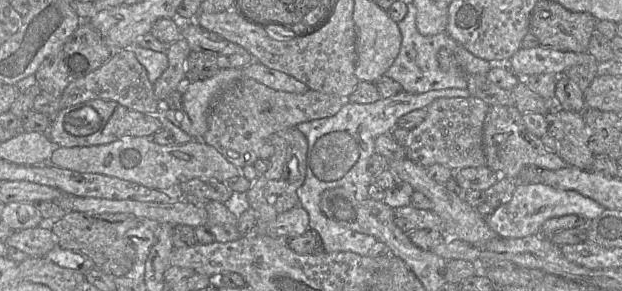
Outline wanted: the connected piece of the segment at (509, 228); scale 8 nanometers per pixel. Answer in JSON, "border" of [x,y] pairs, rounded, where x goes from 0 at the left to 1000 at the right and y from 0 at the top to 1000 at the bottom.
{"border":[[[831,632],[820,691],[799,711],[781,756],[802,814],[841,818],[868,804],[873,766],[884,749],[928,735],[949,759],[969,722],[963,698],[926,656],[900,653],[875,632]]]}

